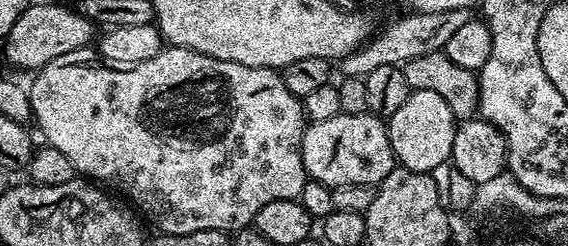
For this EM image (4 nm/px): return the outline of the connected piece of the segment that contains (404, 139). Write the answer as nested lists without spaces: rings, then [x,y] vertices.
[[[413,89],[406,103],[402,103],[402,107],[398,107],[398,111],[386,119],[386,124],[390,147],[403,168],[431,173],[440,163],[450,161],[458,122],[446,99],[441,99],[436,92]]]

